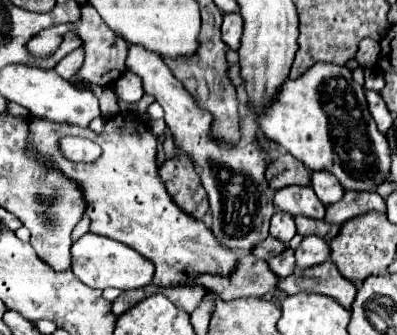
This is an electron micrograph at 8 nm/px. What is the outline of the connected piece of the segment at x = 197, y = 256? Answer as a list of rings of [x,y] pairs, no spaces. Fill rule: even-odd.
[[[110,116],[102,136],[92,130],[34,118],[28,130],[28,154],[46,168],[60,170],[80,186],[88,204],[86,214],[92,220],[90,232],[118,240],[154,262],[154,284],[164,288],[194,286],[192,278],[198,278],[198,274],[230,274],[234,270],[238,256],[222,246],[202,220],[190,218],[172,202],[158,178],[156,136],[136,116]],[[66,134],[92,138],[102,146],[102,156],[94,164],[68,162],[58,148],[58,140]]]

